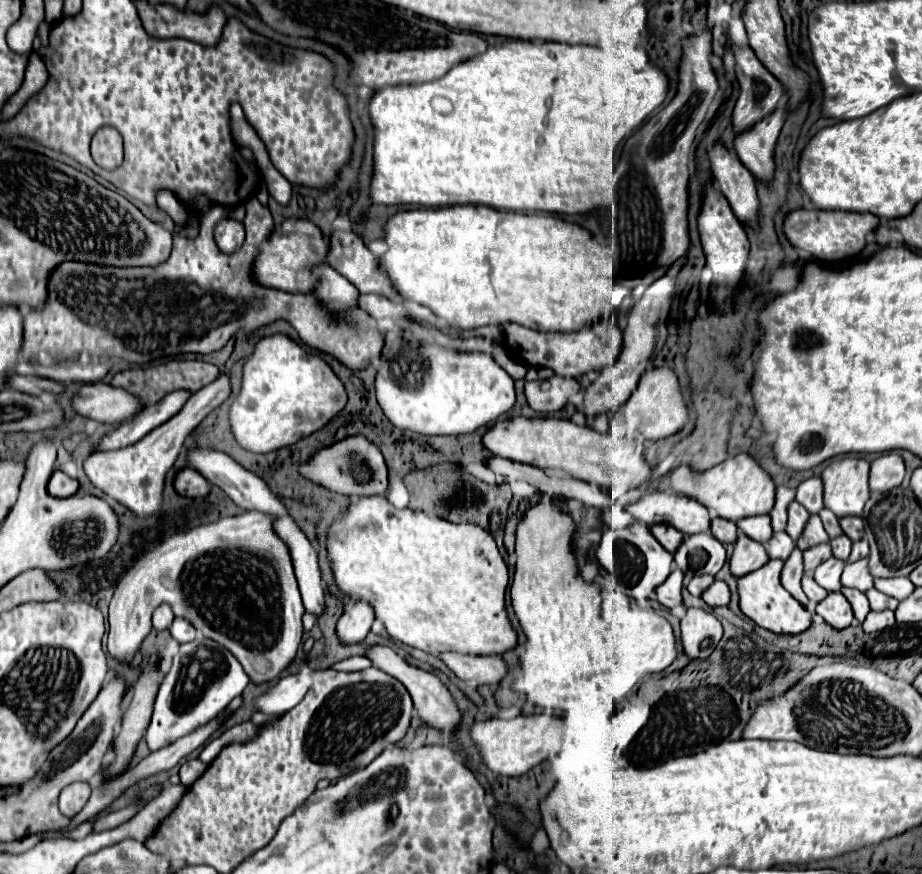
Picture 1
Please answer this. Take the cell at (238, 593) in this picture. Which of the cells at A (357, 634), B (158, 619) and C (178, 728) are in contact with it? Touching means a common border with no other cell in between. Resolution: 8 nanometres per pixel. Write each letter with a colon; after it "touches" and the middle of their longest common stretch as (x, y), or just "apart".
A: apart
B: touches (157, 608)
C: touches (229, 651)

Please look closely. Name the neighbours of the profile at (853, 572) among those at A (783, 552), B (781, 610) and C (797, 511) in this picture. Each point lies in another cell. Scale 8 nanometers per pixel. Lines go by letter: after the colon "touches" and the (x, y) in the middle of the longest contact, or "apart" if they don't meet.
A: apart
B: apart
C: apart

